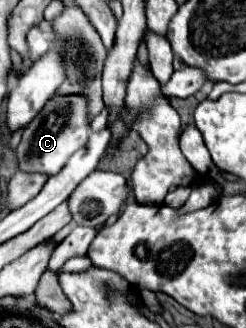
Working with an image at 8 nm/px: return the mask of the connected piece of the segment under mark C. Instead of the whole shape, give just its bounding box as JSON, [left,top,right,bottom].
[17,95,89,175]

